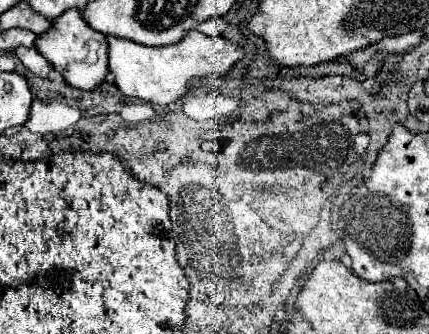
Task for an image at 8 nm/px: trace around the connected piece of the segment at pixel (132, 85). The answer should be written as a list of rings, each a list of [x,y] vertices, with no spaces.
[[[191,30],[181,42],[171,46],[143,46],[133,44],[131,40],[107,38],[109,40],[109,68],[115,74],[115,84],[125,96],[139,98],[149,104],[167,106],[185,96],[195,78],[213,78],[225,80],[231,68],[245,56],[245,50],[239,44],[229,42],[223,36],[207,36]]]

